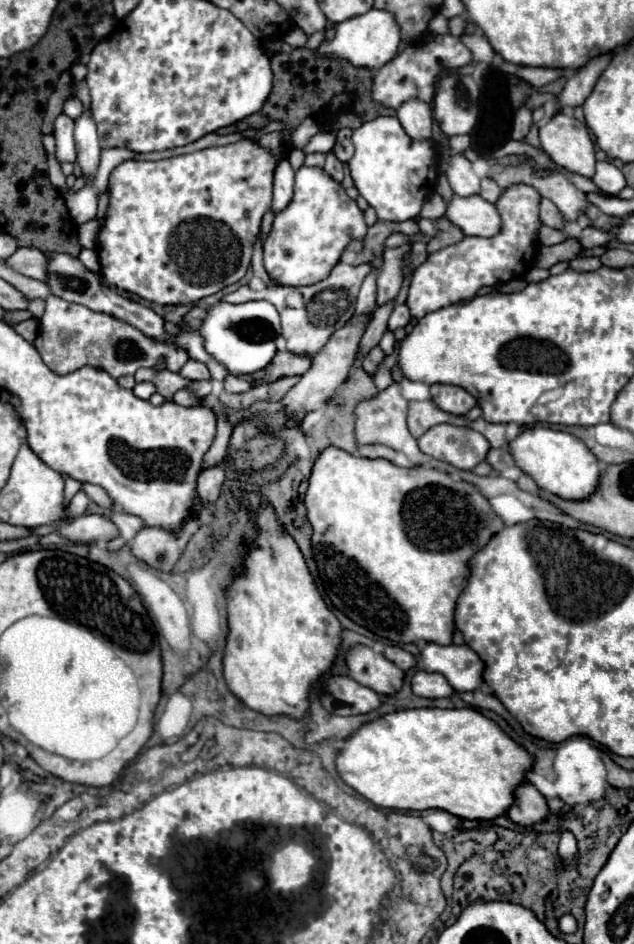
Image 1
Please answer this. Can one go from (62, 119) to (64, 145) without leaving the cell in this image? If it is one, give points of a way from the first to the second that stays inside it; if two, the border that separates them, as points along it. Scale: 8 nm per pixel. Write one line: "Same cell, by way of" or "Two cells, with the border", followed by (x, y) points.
Same cell, by way of (60, 132)

